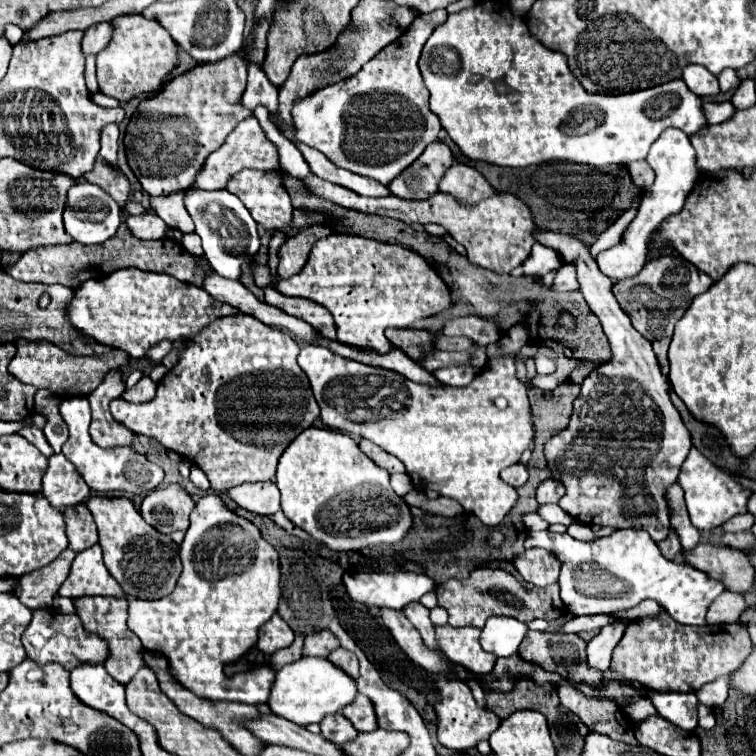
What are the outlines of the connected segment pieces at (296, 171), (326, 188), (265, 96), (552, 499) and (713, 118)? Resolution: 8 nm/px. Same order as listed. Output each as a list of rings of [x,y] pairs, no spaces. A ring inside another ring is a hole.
[[[258,107],[256,117],[260,121],[260,125],[266,129],[266,135],[272,139],[272,143],[276,143],[278,153],[280,153],[280,169],[296,179],[304,179],[308,175],[312,175],[310,165],[306,163],[306,159],[302,157],[302,153],[296,149],[296,145],[292,145],[280,129],[276,129],[270,121],[268,121],[268,109],[266,107]]]
[[[308,177],[304,179],[308,191],[312,191],[318,197],[324,197],[336,205],[348,207],[348,209],[356,209],[362,213],[374,213],[374,215],[384,215],[384,217],[392,217],[392,219],[400,219],[404,223],[438,223],[442,227],[448,229],[448,233],[466,247],[468,251],[468,261],[490,269],[494,273],[500,275],[508,275],[512,269],[516,269],[530,253],[532,245],[534,245],[534,219],[532,213],[528,209],[528,205],[524,205],[514,193],[494,193],[486,199],[482,199],[480,203],[464,203],[456,197],[452,197],[450,193],[434,193],[432,197],[424,199],[424,201],[412,201],[412,199],[402,199],[396,195],[388,195],[388,197],[364,197],[358,195],[350,189],[344,189],[340,185],[334,185],[330,181],[324,181],[320,177]]]
[[[248,59],[246,63],[248,63],[248,85],[240,99],[242,107],[254,111],[254,107],[266,105],[270,113],[274,113],[278,107],[278,89],[268,81],[262,65],[248,61]]]
[[[554,477],[542,481],[536,489],[536,499],[540,505],[542,503],[558,503],[558,499],[562,495],[564,495],[564,485],[560,479],[554,479]]]
[[[706,101],[704,103],[704,115],[708,117],[708,123],[728,121],[734,113],[736,113],[736,107],[732,105],[732,101],[722,101],[722,103]]]

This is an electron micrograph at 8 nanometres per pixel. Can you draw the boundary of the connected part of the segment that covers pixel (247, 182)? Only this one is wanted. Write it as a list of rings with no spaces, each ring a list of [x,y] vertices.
[[[244,169],[240,173],[236,173],[230,181],[228,181],[228,191],[238,195],[240,201],[246,205],[246,209],[252,213],[252,219],[262,225],[264,229],[272,231],[272,229],[288,229],[292,223],[292,203],[290,197],[286,193],[286,189],[282,187],[280,181],[280,171],[252,171],[252,169]]]

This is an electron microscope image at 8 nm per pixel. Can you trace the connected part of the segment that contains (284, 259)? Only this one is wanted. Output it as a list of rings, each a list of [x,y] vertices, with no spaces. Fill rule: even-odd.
[[[306,229],[306,231],[300,231],[296,235],[292,235],[284,247],[280,247],[278,255],[280,255],[280,267],[278,267],[278,275],[282,279],[288,279],[292,275],[298,275],[306,261],[308,261],[308,255],[310,255],[310,249],[312,245],[320,239],[318,233],[314,233],[316,229]]]

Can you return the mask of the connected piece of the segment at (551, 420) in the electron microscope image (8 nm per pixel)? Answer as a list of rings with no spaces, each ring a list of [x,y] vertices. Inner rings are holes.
[[[566,381],[558,385],[554,391],[530,389],[530,405],[532,405],[532,421],[534,421],[534,449],[528,465],[546,467],[544,445],[568,427],[572,415],[572,401],[580,393],[580,385],[574,381]]]

